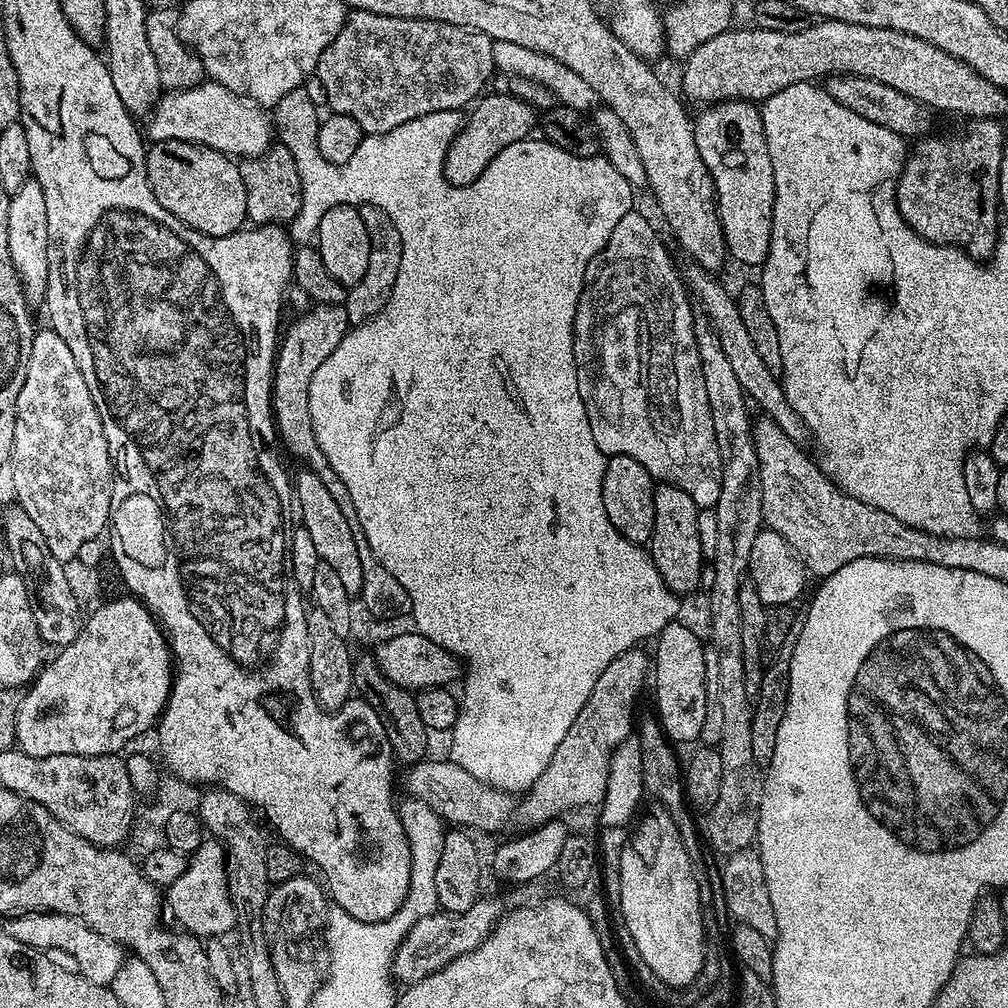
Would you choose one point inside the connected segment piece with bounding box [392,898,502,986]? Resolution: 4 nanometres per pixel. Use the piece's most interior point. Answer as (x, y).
(434, 941)

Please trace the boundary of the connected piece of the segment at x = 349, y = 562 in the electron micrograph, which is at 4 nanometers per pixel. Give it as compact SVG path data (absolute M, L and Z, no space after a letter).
M300 470L294 476L294 500L298 505L298 512L301 512L299 523L309 532L320 555L320 563L332 567L338 573L346 594L353 598L359 597L362 590L362 561L358 559L358 545L350 535L350 526L346 523L342 509L338 507L338 502L334 502L330 490L326 490L322 478L318 478L318 474L313 472Z

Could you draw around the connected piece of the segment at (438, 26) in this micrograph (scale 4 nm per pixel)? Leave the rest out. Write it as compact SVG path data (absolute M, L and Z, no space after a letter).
M352 10L344 20L342 30L338 30L338 38L334 38L334 42L322 50L322 58L318 58L314 75L322 80L328 99L327 107L333 113L354 118L365 134L377 136L394 130L394 126L402 126L402 122L422 118L422 114L434 114L438 110L464 110L464 107L467 109L487 89L484 87L494 75L492 44L489 36L473 28L459 28L433 20L390 18Z

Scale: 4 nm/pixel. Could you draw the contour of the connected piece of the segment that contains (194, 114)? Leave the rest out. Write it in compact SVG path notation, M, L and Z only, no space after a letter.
M205 82L193 88L165 91L160 99L156 101L156 107L152 109L146 123L148 123L146 136L149 141L181 140L191 144L201 144L207 148L225 152L233 158L261 156L274 140L274 124L265 109L255 104L253 100L248 100L245 96L239 96L230 90L226 90L226 86L211 82Z

